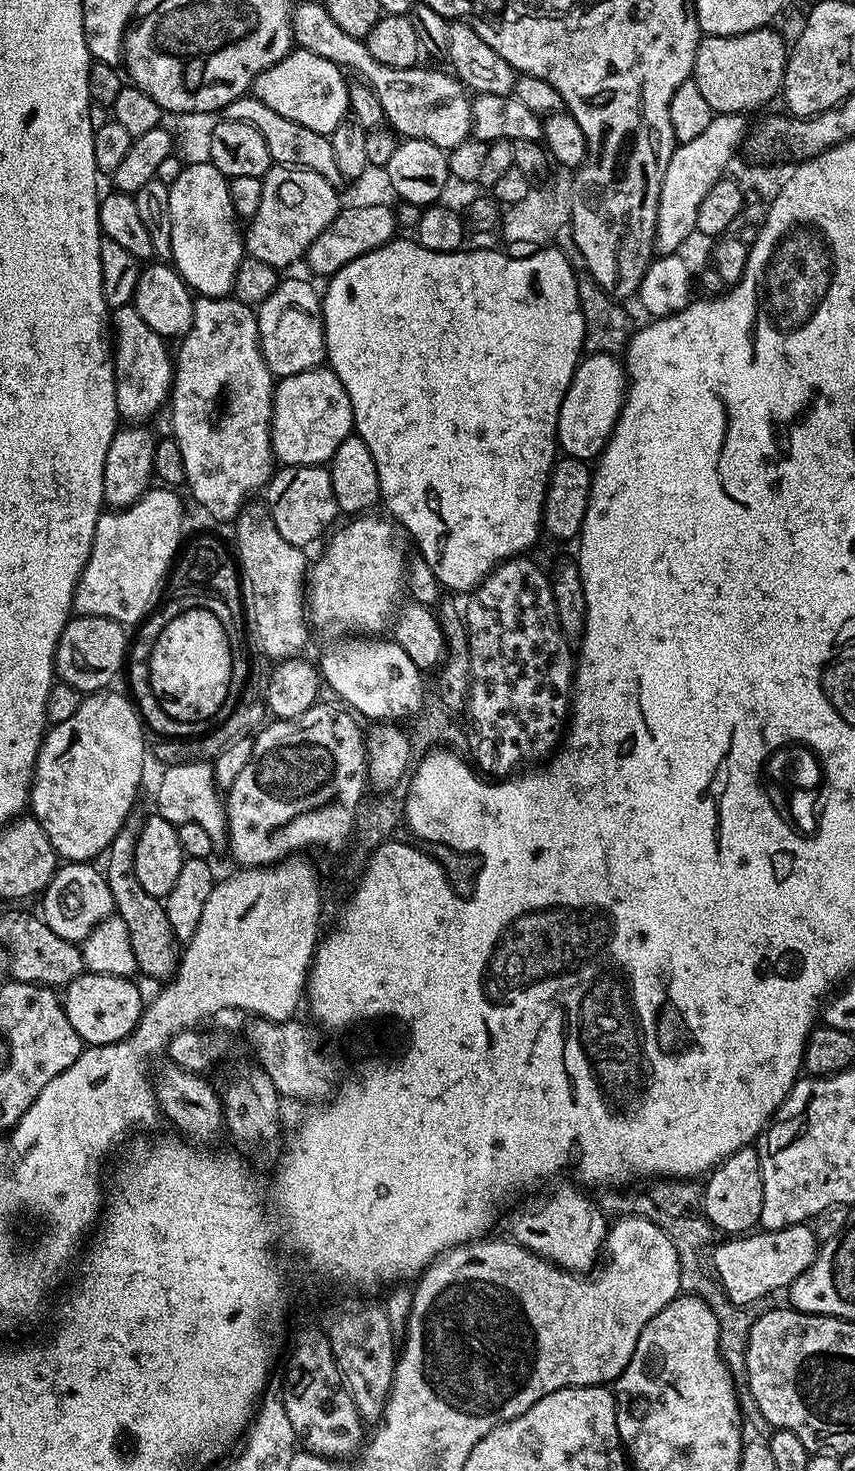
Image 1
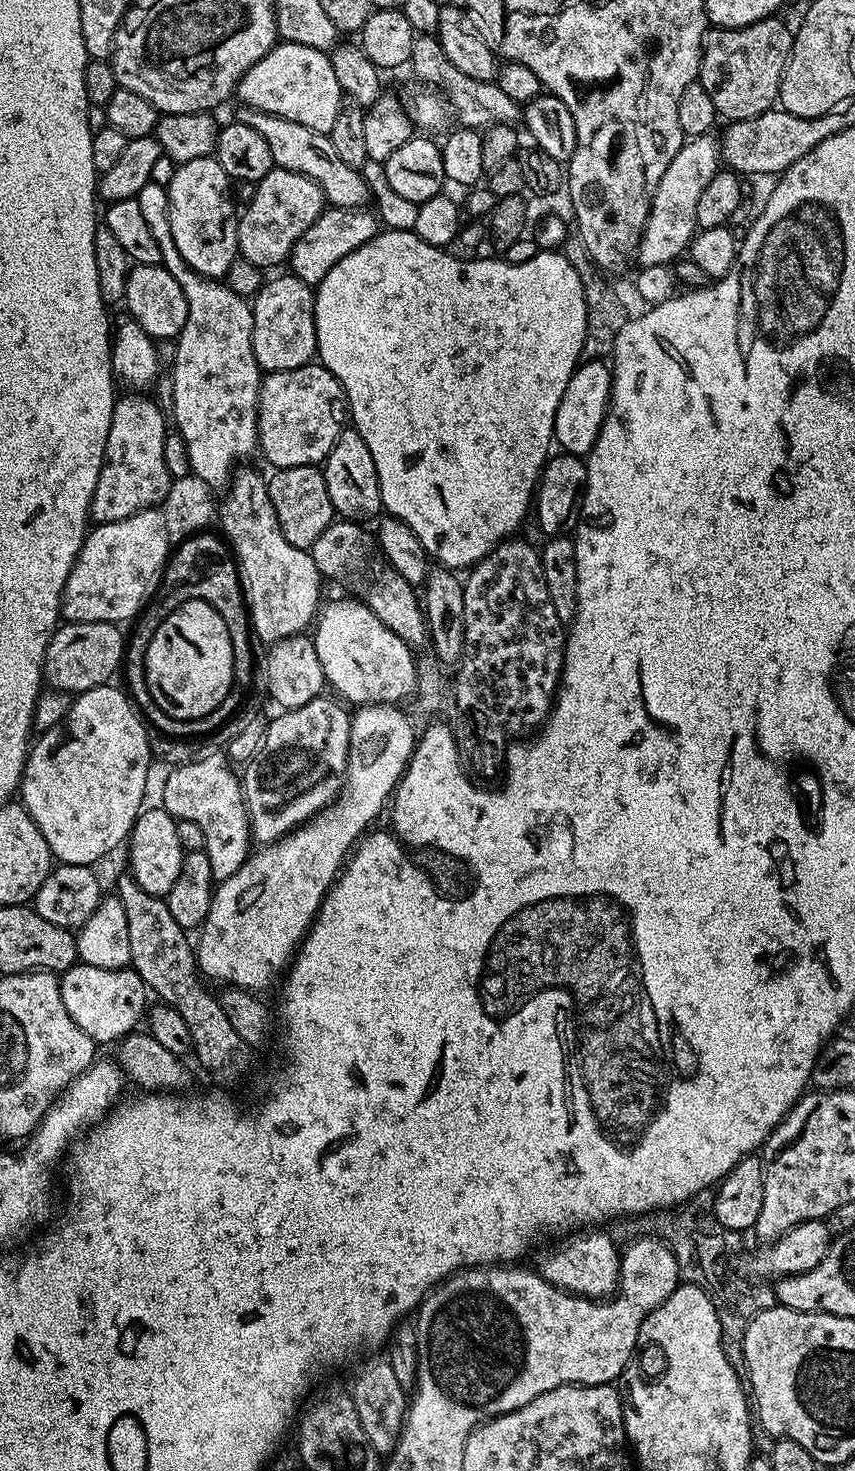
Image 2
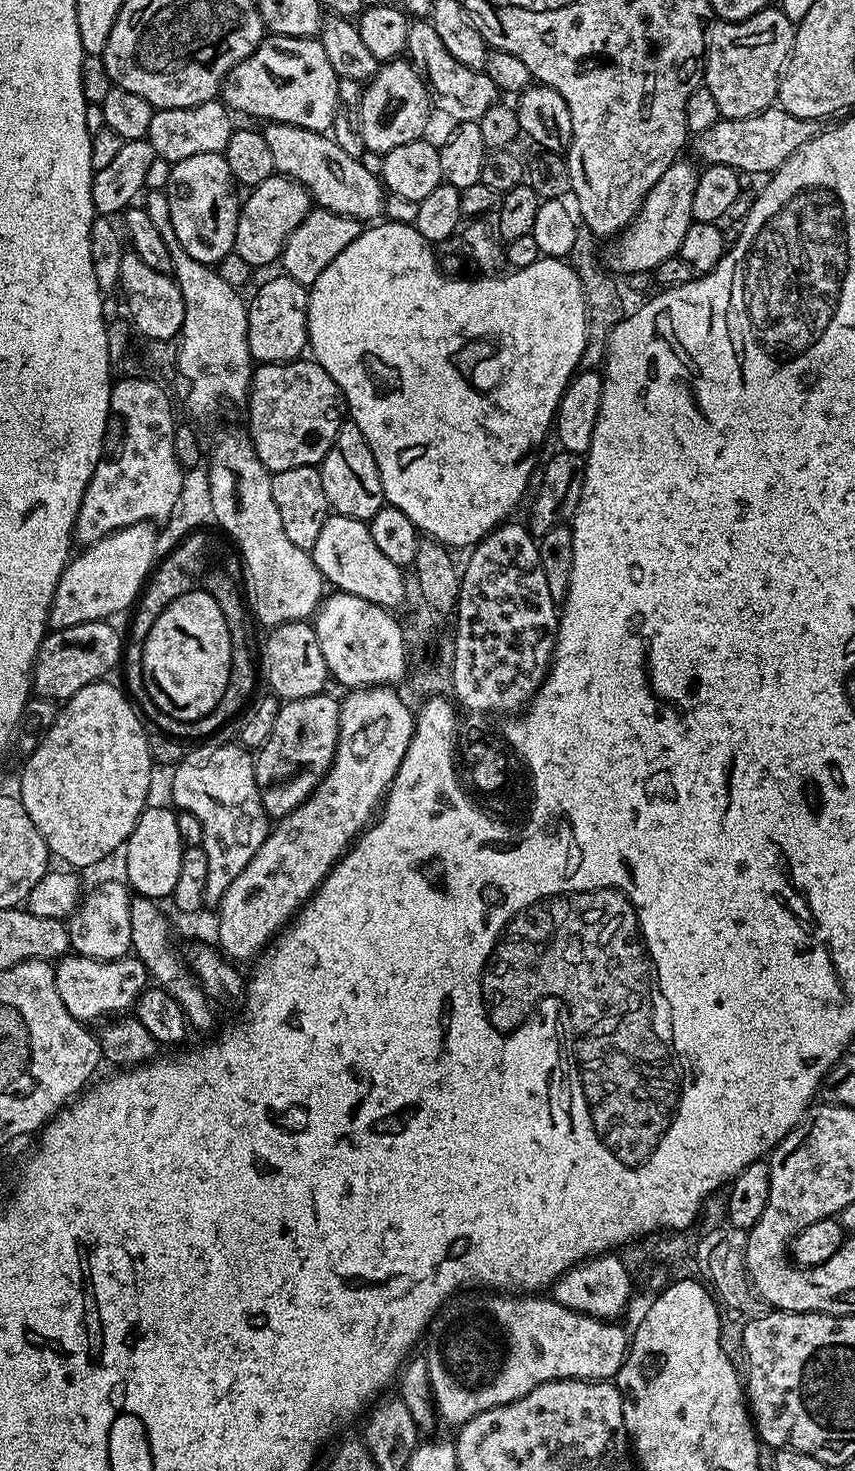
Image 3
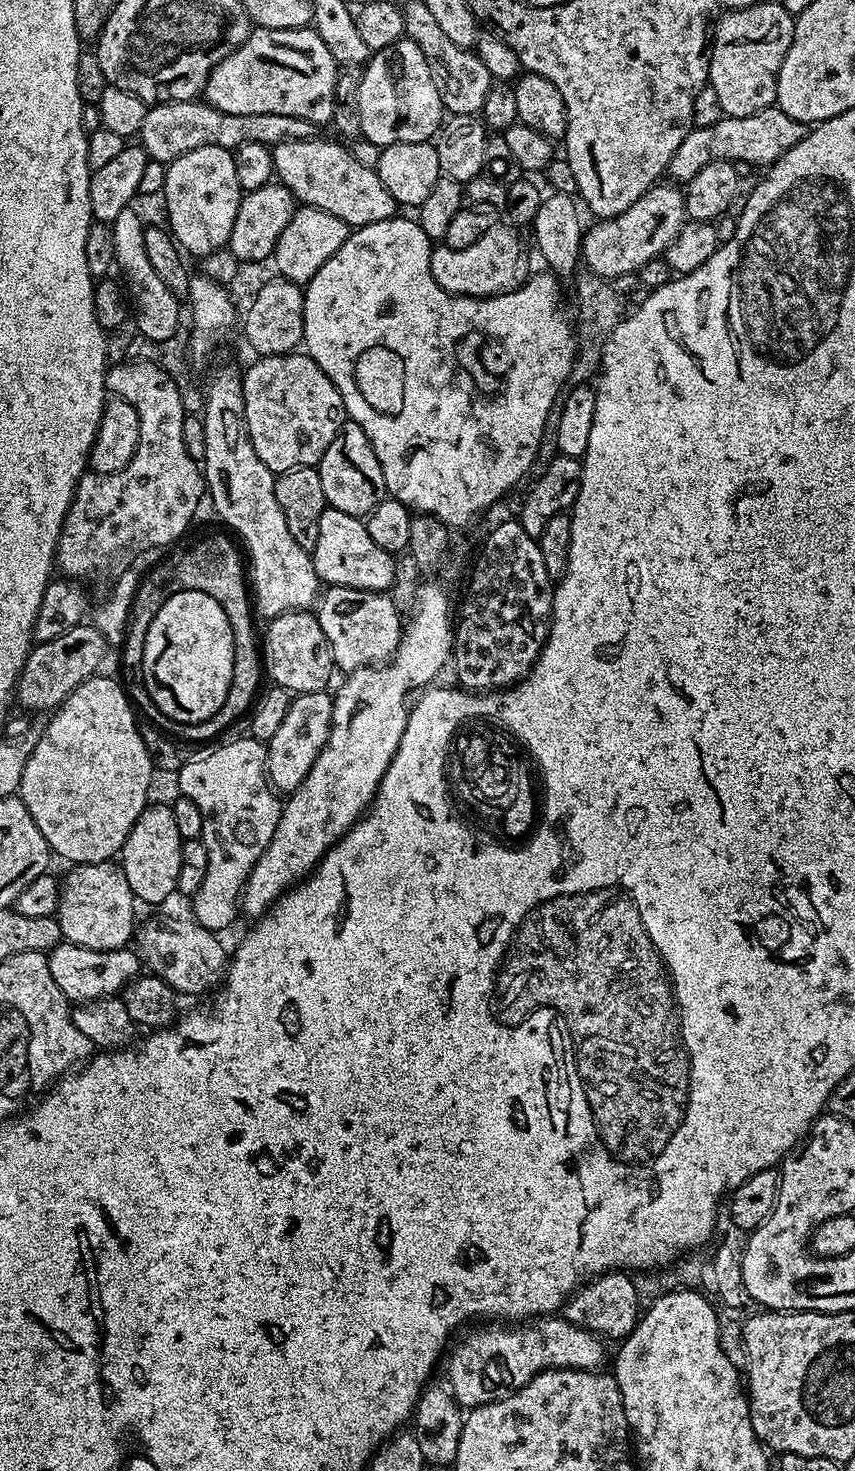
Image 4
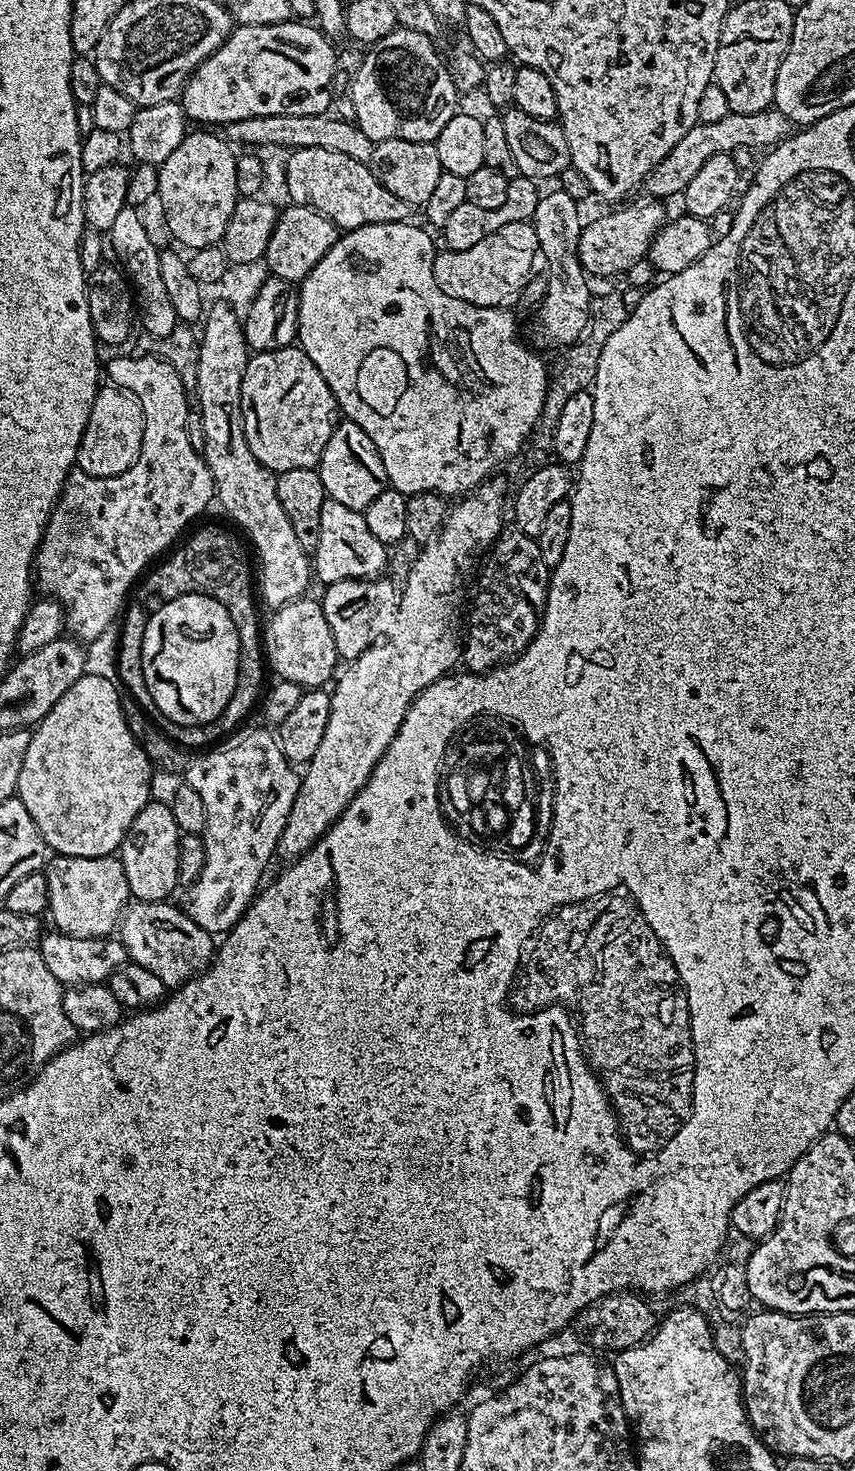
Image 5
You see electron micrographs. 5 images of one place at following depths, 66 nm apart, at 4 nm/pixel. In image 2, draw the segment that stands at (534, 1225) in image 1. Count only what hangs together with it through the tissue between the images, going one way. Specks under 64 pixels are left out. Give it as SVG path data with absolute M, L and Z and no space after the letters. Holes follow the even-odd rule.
M576 1230L565 1235L560 1252L552 1252L538 1265L538 1271L563 1292L584 1296L588 1300L603 1300L611 1297L620 1287L621 1249L604 1230Z

